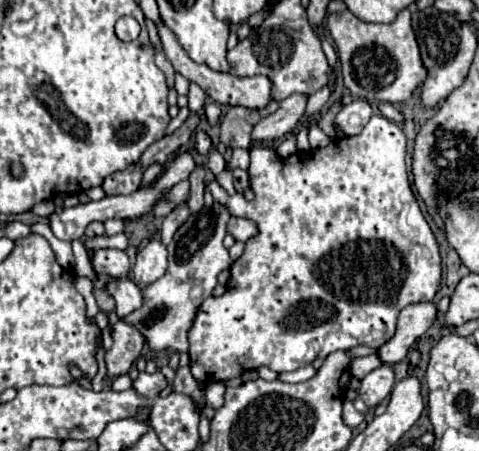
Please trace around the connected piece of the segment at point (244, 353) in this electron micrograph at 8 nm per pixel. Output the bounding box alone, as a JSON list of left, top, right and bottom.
[188,116,442,382]

